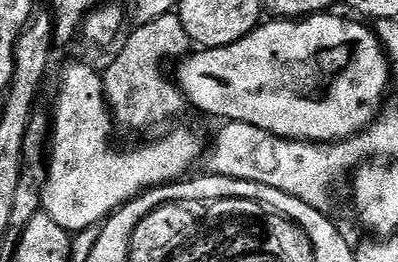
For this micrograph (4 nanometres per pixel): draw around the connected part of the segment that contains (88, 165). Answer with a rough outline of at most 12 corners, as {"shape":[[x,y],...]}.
{"shape":[[69,66],[42,212],[70,235],[182,182],[202,139],[110,149],[100,70]]}

